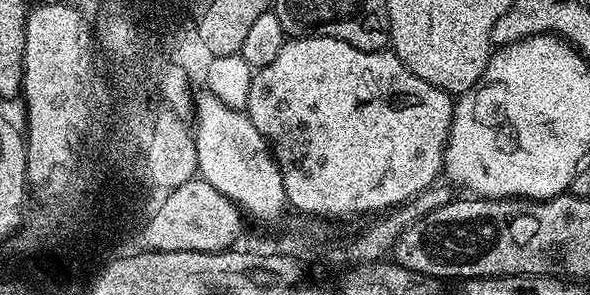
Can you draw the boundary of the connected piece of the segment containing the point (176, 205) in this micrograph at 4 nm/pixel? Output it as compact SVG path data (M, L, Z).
M192 180L181 184L166 195L167 199L155 210L155 215L144 224L135 238L134 249L196 250L197 252L218 252L229 250L236 245L243 230L245 215L234 202L230 202L213 184L202 180Z

